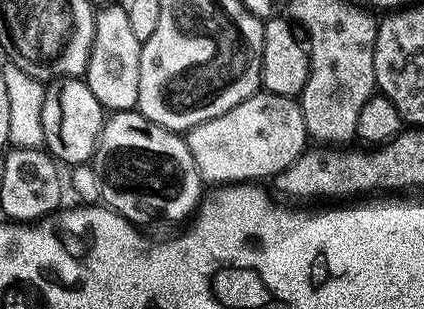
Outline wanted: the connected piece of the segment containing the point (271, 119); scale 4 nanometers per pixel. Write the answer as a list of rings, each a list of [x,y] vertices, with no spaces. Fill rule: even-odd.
[[[259,93],[248,101],[236,105],[232,113],[204,121],[185,136],[192,149],[196,169],[207,184],[237,185],[239,183],[261,184],[262,179],[277,180],[288,168],[296,165],[308,150],[308,136],[304,125],[302,104],[269,93]]]

